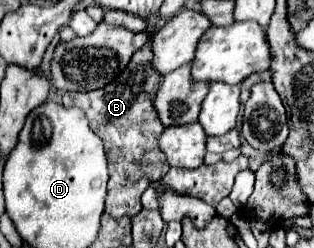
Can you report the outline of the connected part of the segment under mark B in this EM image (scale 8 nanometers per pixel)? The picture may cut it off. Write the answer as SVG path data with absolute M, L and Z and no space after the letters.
M148 41L140 51L134 53L120 77L108 83L104 89L88 93L64 93L64 107L80 107L90 121L90 129L104 141L110 167L106 213L114 219L134 217L140 213L142 193L154 179L160 179L170 169L164 153L158 147L158 135L164 131L164 127L152 107L152 99L162 79L150 65L150 53Z

